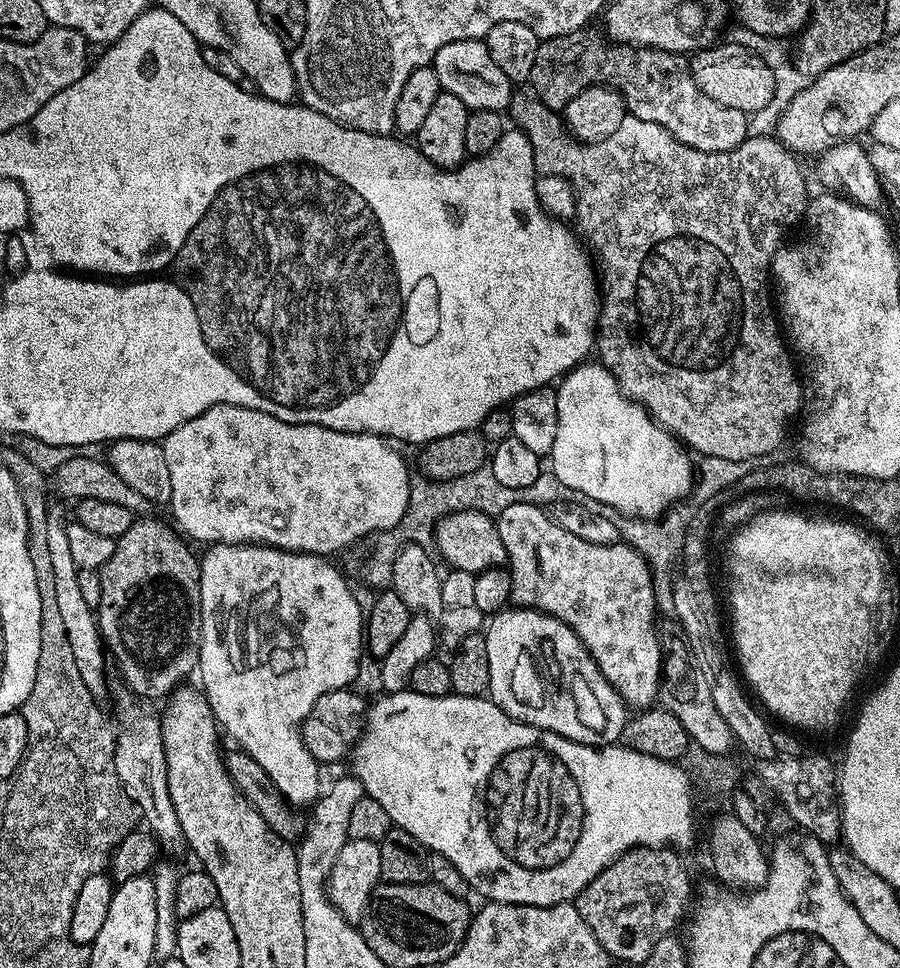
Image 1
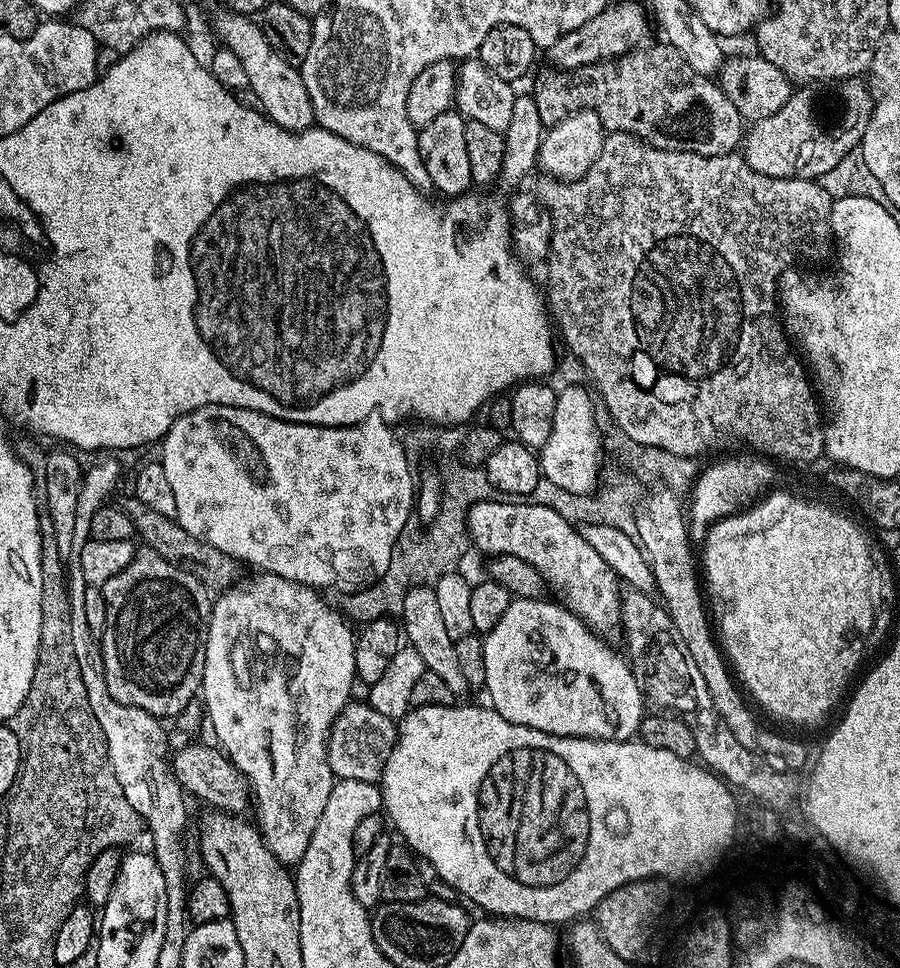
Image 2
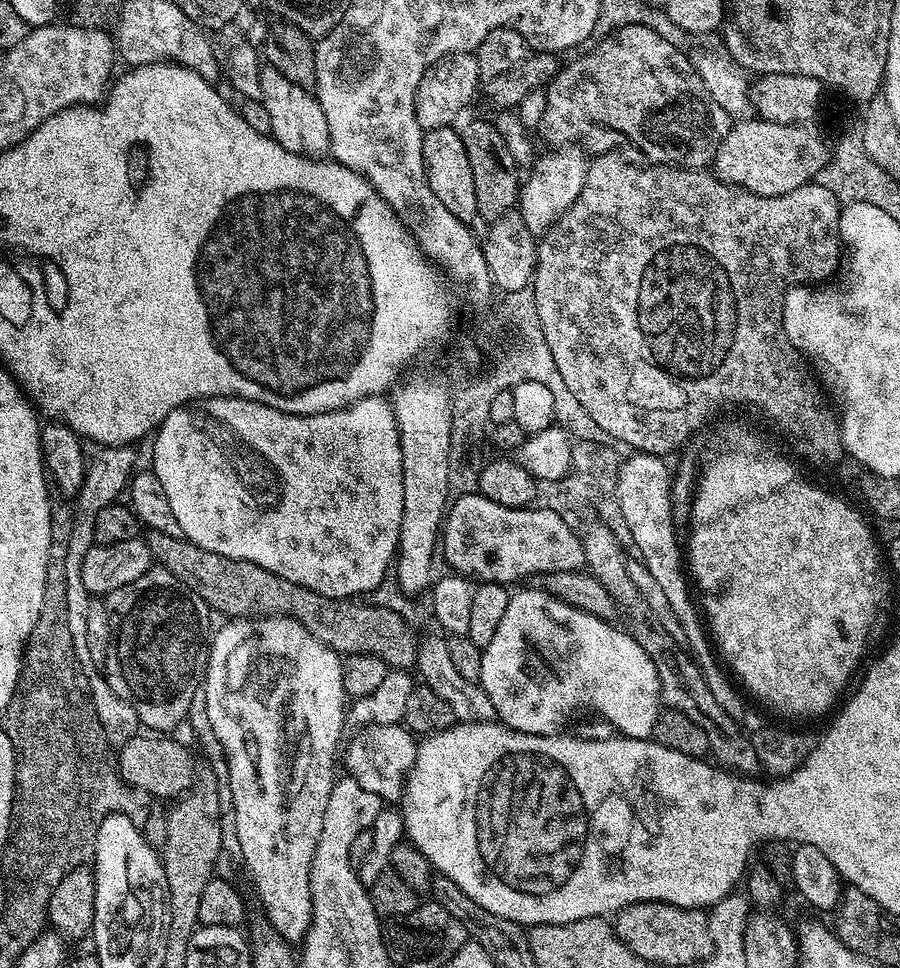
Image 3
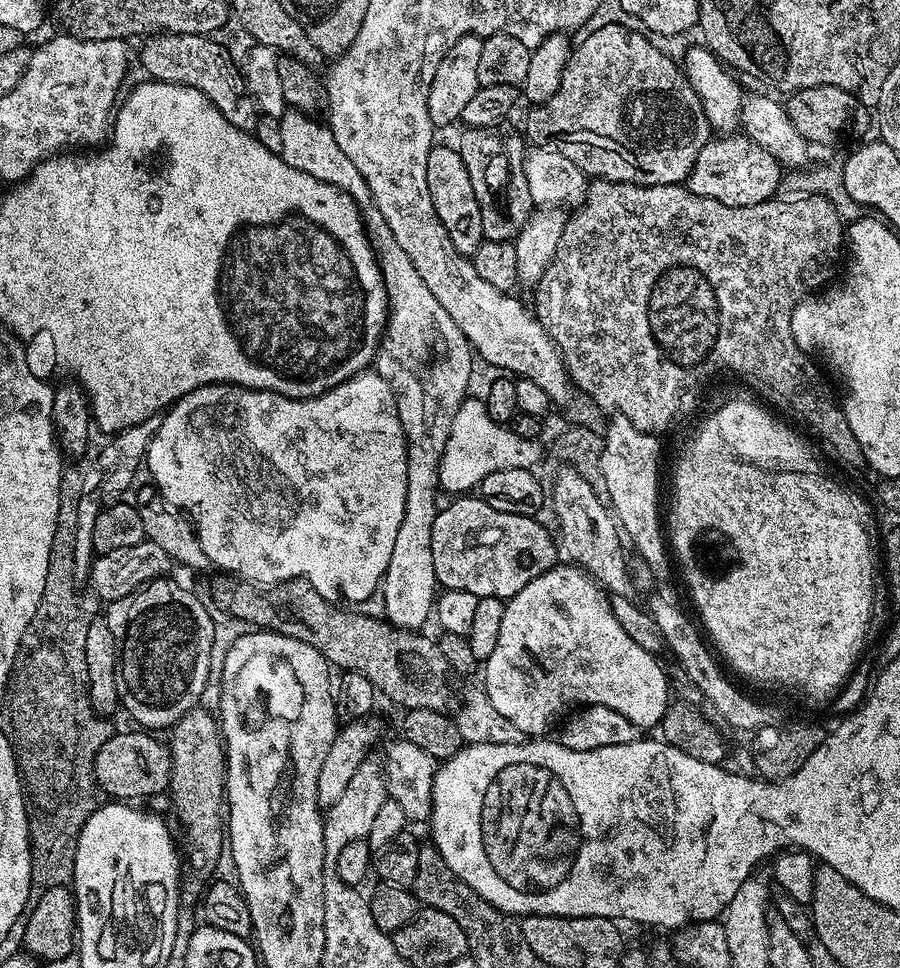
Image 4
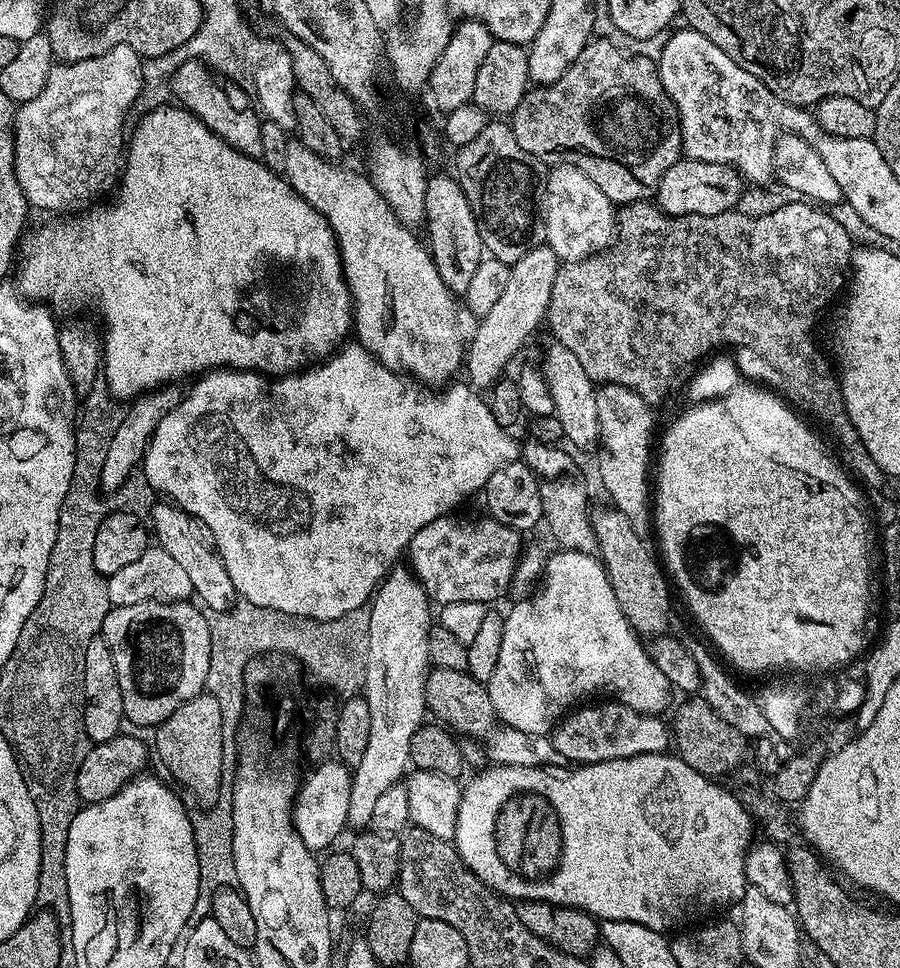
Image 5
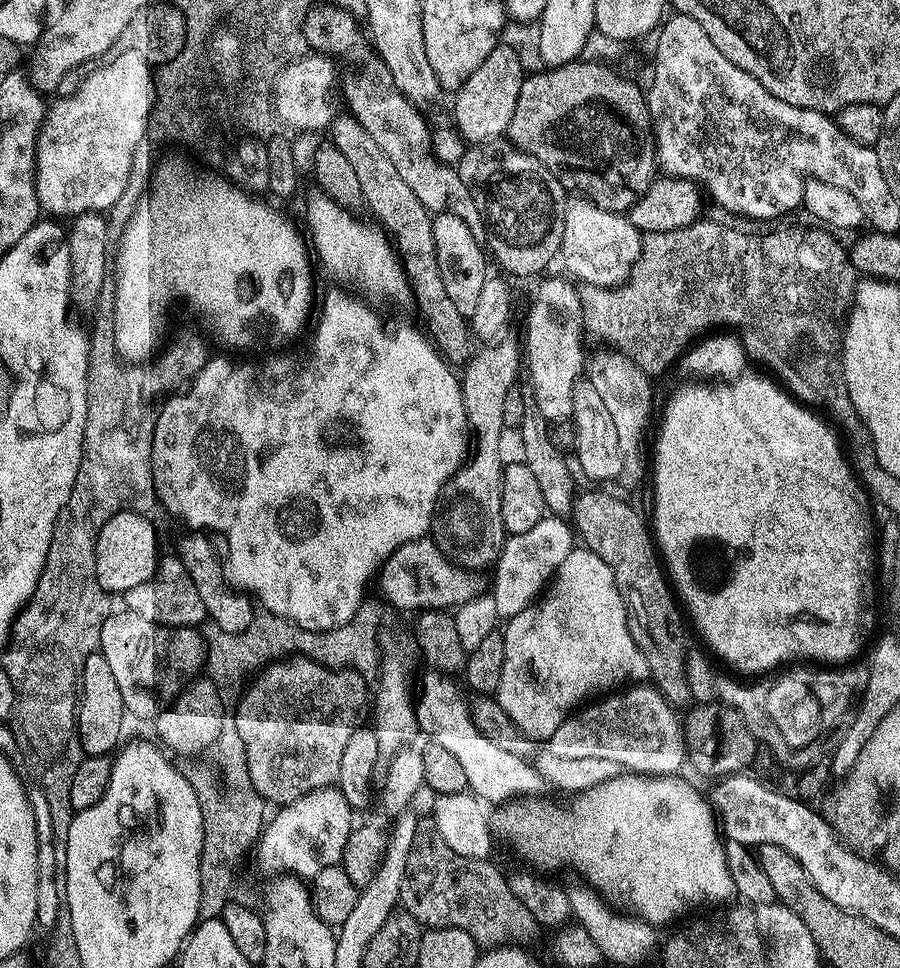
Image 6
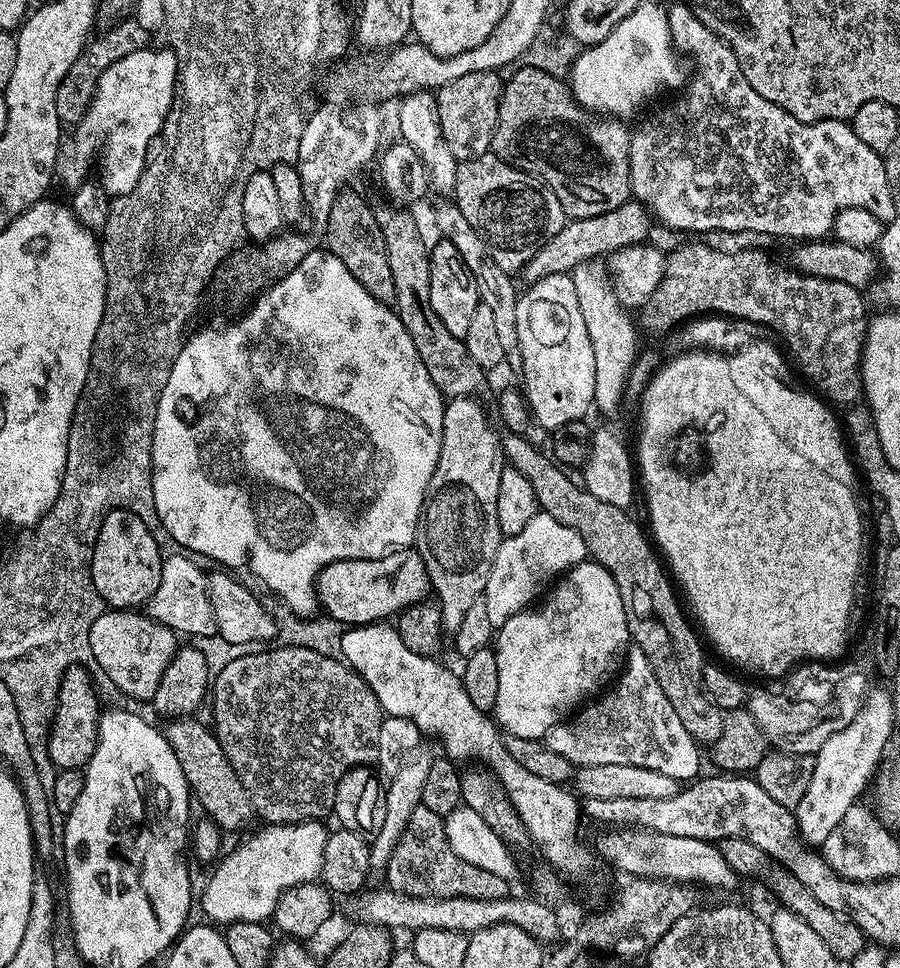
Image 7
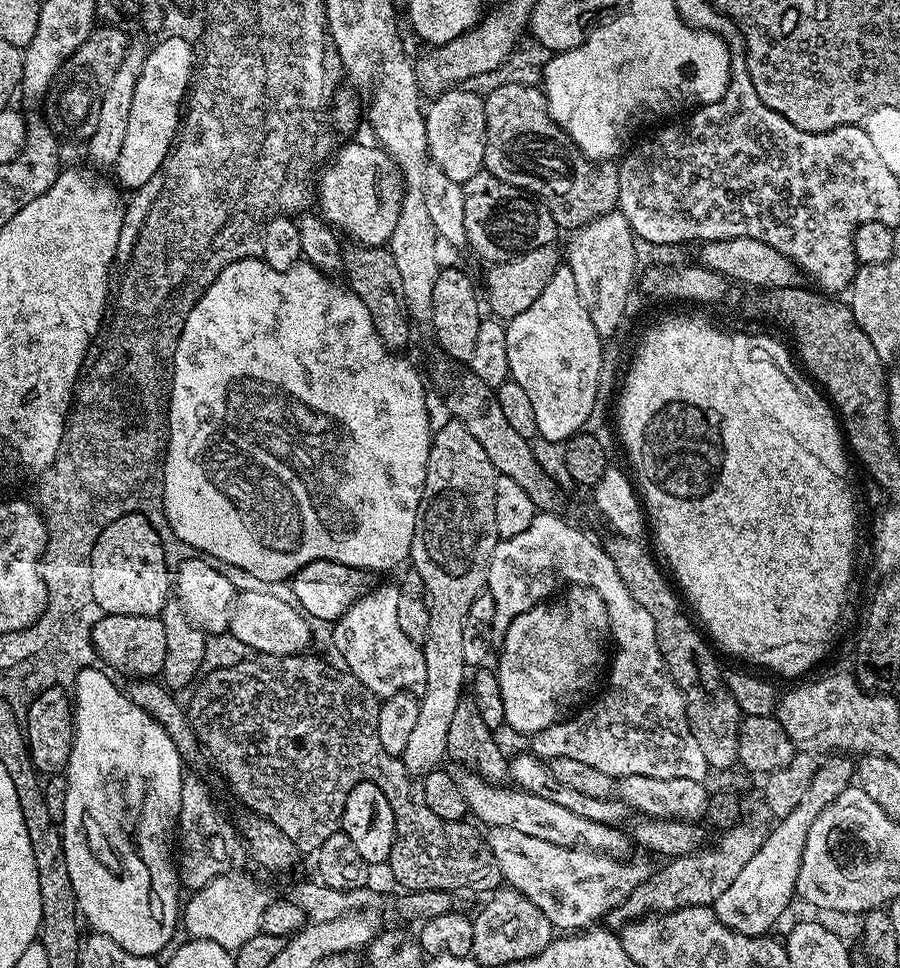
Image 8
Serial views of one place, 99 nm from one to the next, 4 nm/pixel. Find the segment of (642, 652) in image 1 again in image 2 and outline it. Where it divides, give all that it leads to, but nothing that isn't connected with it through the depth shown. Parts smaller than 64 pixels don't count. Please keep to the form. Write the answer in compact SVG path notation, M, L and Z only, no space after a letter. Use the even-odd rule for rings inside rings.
M478 501L467 512L467 535L471 547L488 552L489 557L513 556L534 566L534 570L544 576L545 585L556 587L559 603L569 608L593 632L608 634L604 632L621 627L621 581L592 549L590 542L582 538L579 527L554 510L523 502Z

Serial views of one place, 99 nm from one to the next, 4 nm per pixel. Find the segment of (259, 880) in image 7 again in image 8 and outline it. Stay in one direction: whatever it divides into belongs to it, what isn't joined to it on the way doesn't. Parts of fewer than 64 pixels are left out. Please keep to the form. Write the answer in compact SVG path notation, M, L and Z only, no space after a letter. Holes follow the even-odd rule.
M235 871L231 875L215 877L208 885L193 891L187 897L182 908L182 928L194 940L209 940L218 942L218 946L235 950L242 942L250 942L260 930L262 910L270 902L267 896L243 871Z

